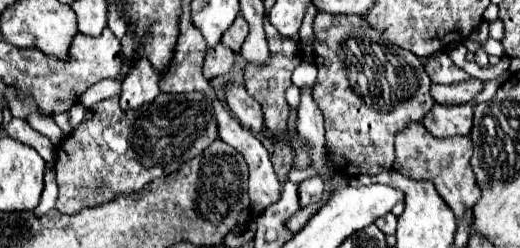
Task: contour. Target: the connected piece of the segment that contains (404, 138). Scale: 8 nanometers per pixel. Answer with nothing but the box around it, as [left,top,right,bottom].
[394,123,482,221]

